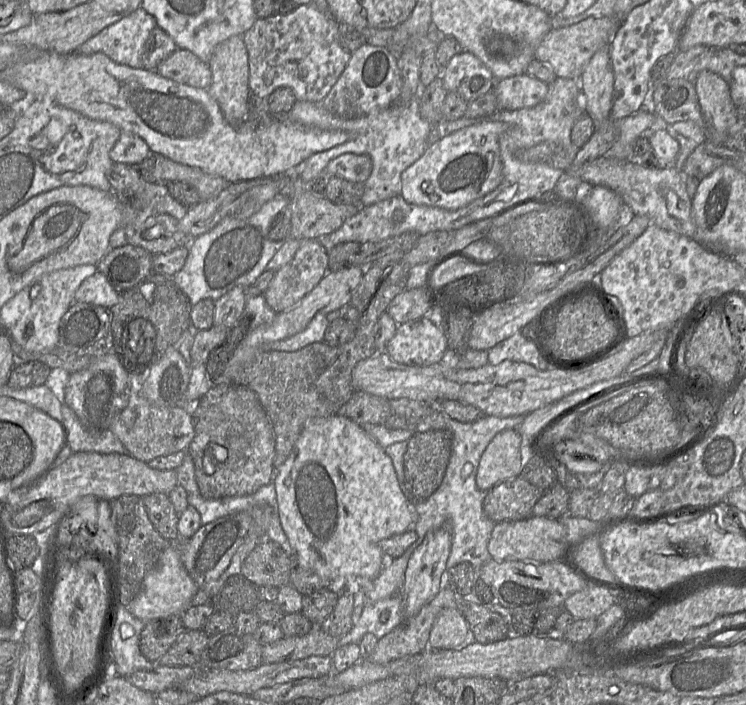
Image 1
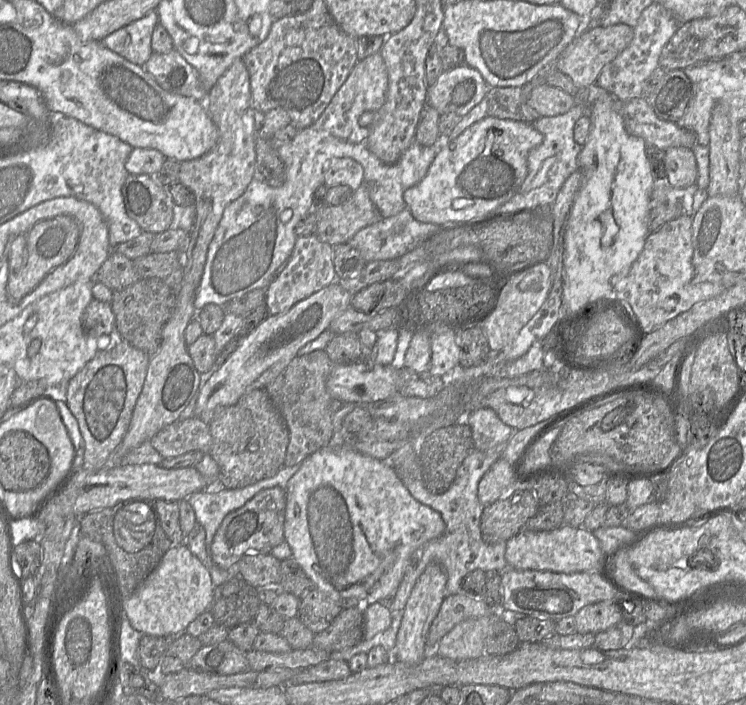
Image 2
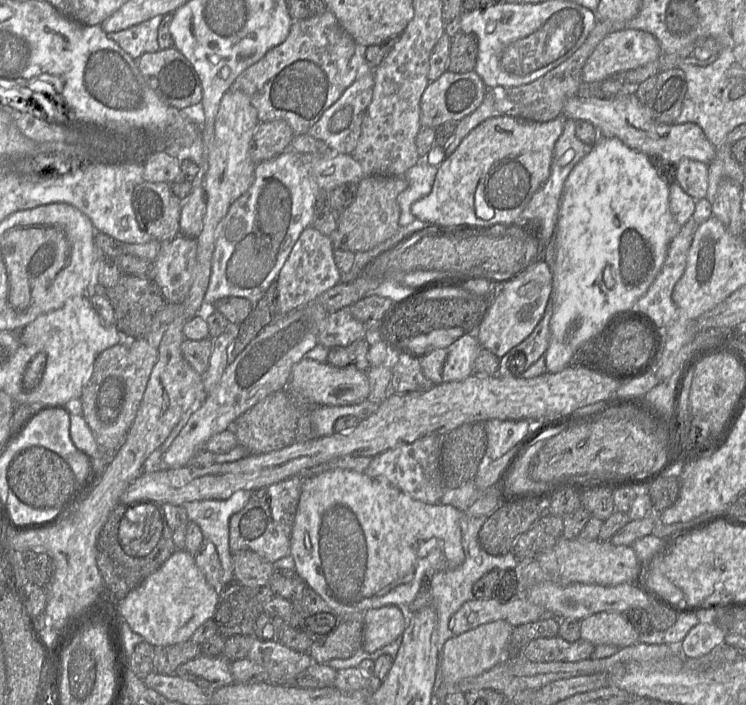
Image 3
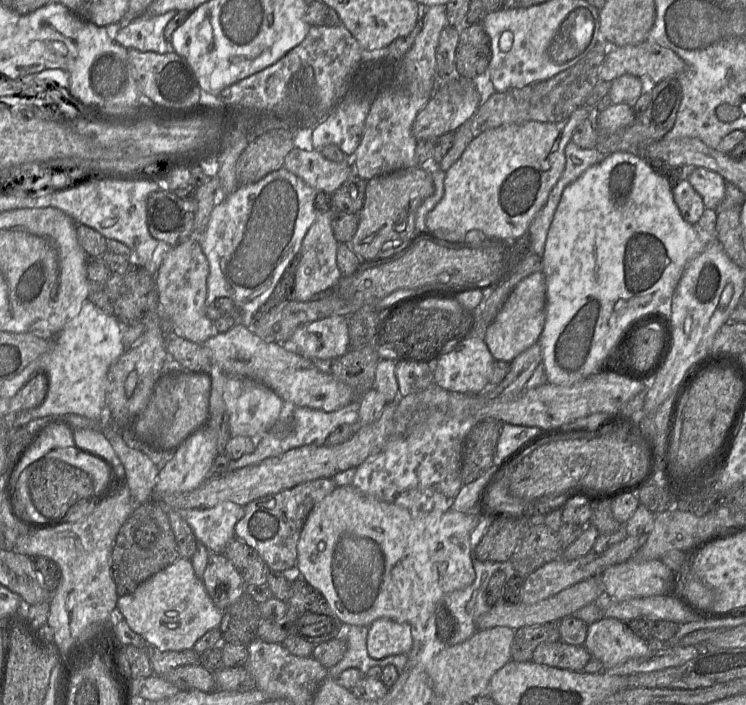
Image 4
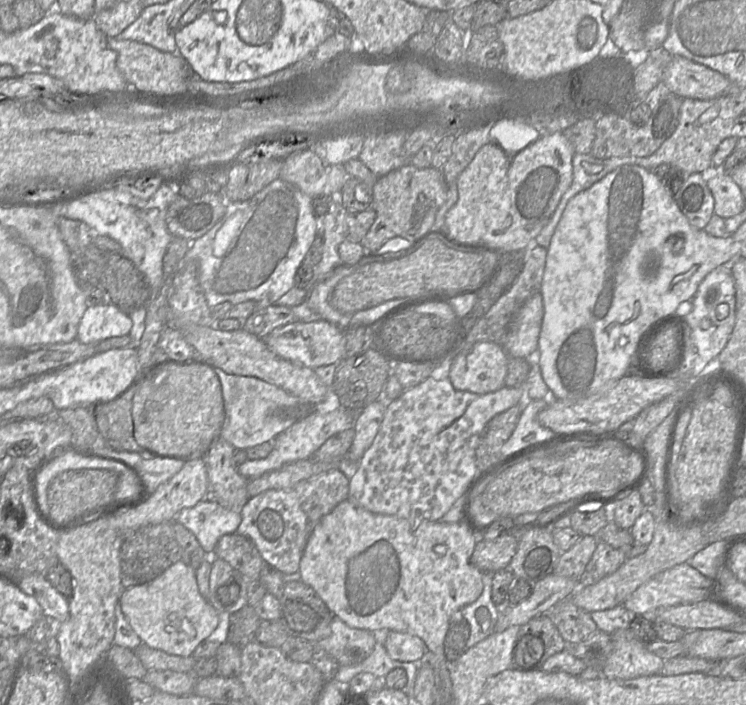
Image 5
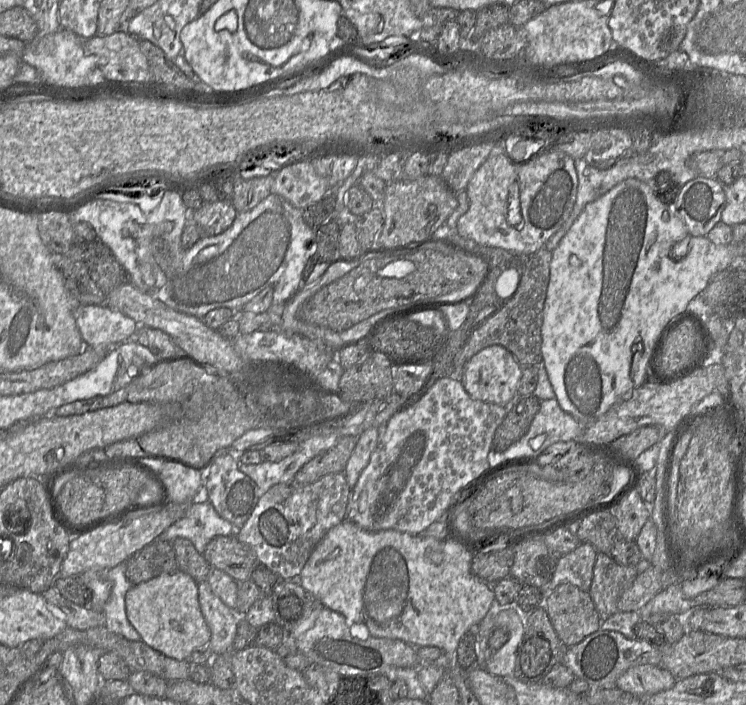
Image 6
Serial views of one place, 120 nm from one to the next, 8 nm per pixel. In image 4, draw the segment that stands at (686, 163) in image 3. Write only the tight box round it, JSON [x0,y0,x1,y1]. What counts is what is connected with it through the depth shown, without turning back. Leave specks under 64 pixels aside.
[687,167,727,210]

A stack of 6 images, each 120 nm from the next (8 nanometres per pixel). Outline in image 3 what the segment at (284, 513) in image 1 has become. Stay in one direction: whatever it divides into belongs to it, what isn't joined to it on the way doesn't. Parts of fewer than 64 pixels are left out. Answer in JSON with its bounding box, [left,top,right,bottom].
[290,469,465,614]

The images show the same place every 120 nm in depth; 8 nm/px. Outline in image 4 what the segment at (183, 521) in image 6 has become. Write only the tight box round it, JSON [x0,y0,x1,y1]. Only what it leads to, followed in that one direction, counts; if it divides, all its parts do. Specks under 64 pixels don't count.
[177,502,245,554]

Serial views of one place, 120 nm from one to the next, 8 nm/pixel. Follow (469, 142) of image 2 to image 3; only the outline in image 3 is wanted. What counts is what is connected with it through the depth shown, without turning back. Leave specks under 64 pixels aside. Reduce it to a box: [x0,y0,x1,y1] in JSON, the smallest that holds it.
[412,115,566,230]

